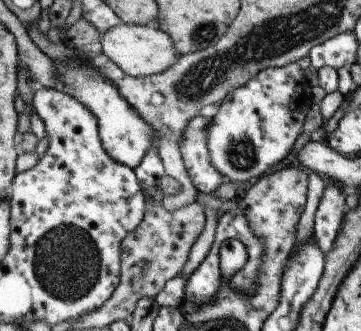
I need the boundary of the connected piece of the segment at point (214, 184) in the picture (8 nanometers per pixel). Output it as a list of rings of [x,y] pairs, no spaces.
[[[201,115],[193,117],[184,128],[180,140],[180,153],[189,178],[198,192],[205,194],[213,193],[225,182],[209,156],[207,129],[211,119]]]

